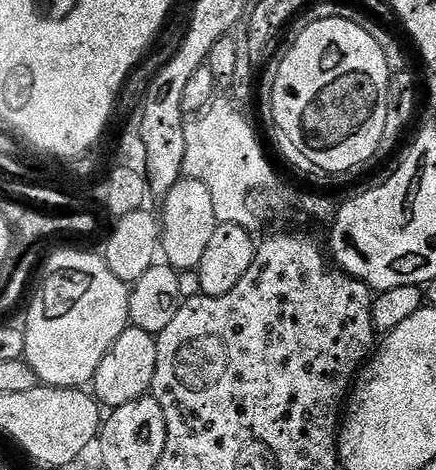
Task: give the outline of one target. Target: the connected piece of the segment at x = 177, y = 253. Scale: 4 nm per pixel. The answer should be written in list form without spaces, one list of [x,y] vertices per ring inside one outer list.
[[[184,178],[167,193],[163,203],[161,252],[166,263],[176,270],[198,269],[215,229],[220,225],[217,214],[213,214],[213,194],[209,194],[209,186],[201,186],[201,182]]]

